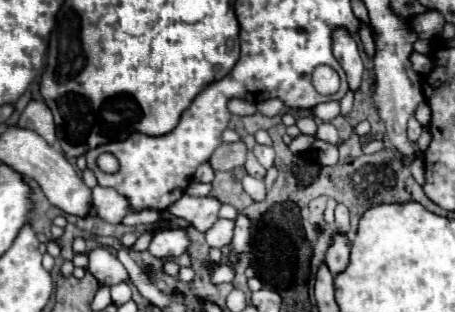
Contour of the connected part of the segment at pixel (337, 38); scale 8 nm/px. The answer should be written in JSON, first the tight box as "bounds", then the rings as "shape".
{"bounds":[332,26,364,90],"shape":[[[342,26],[336,28],[334,34],[332,34],[332,52],[334,52],[334,58],[340,62],[340,66],[342,66],[344,72],[346,72],[350,90],[358,90],[360,80],[362,80],[364,66],[362,66],[360,54],[358,54],[356,40],[354,40],[354,38],[350,36],[350,32],[348,32],[346,28],[342,28]]]}

